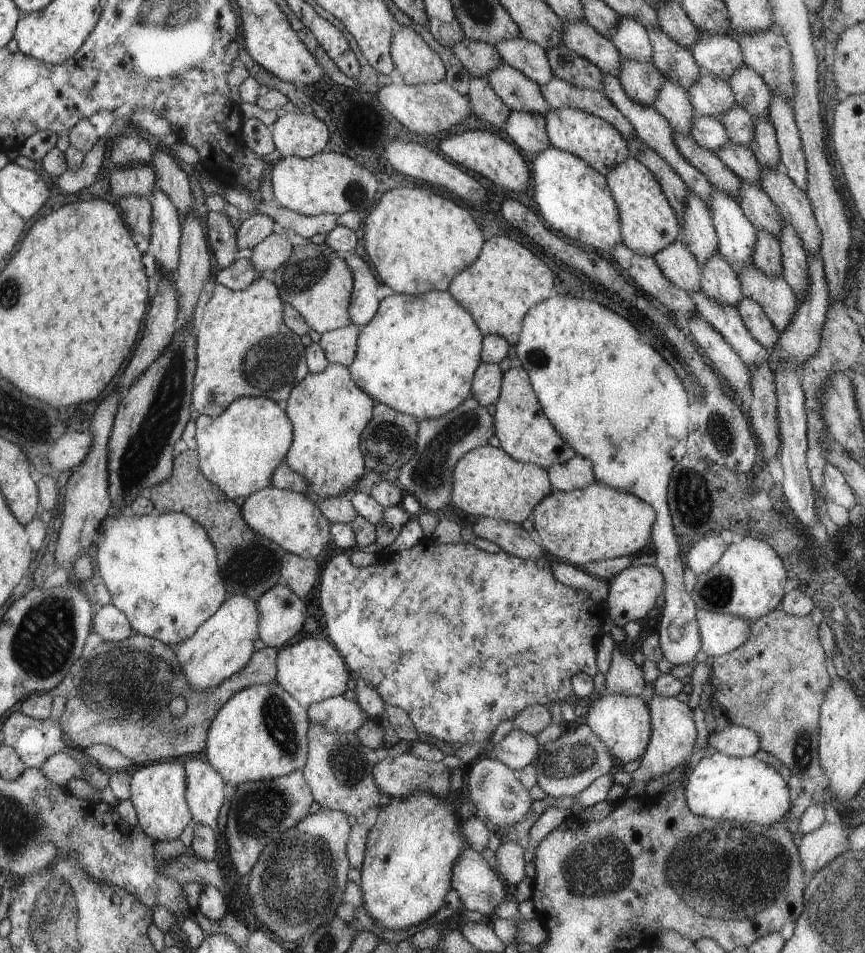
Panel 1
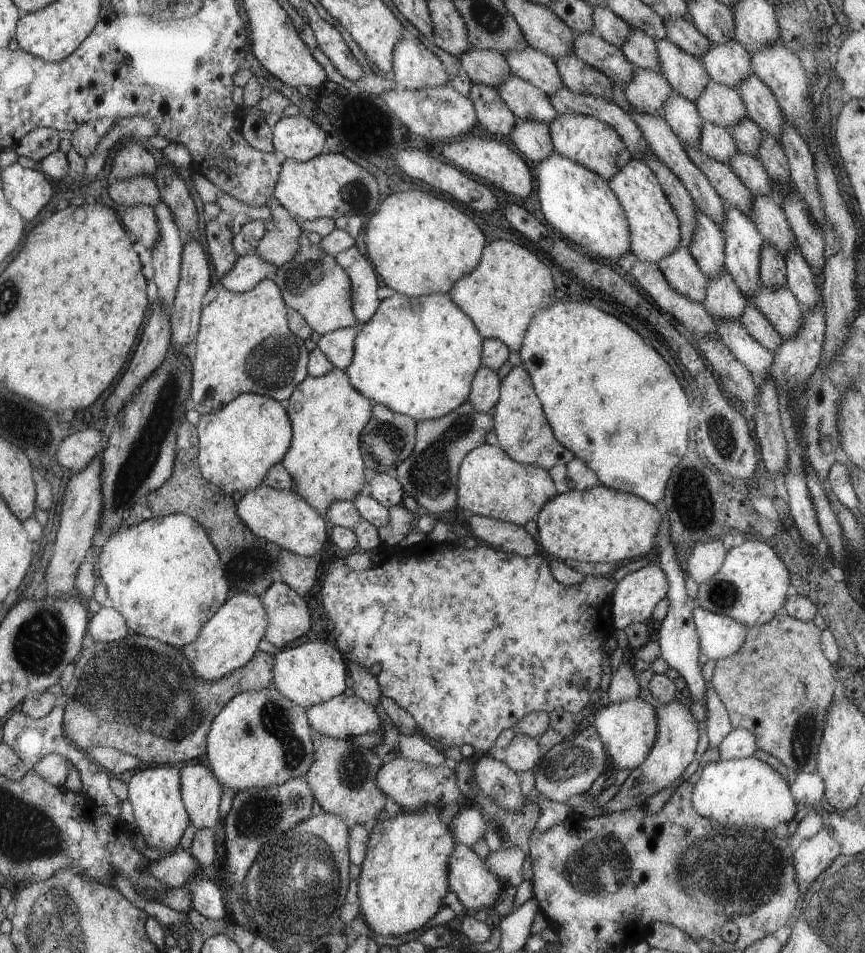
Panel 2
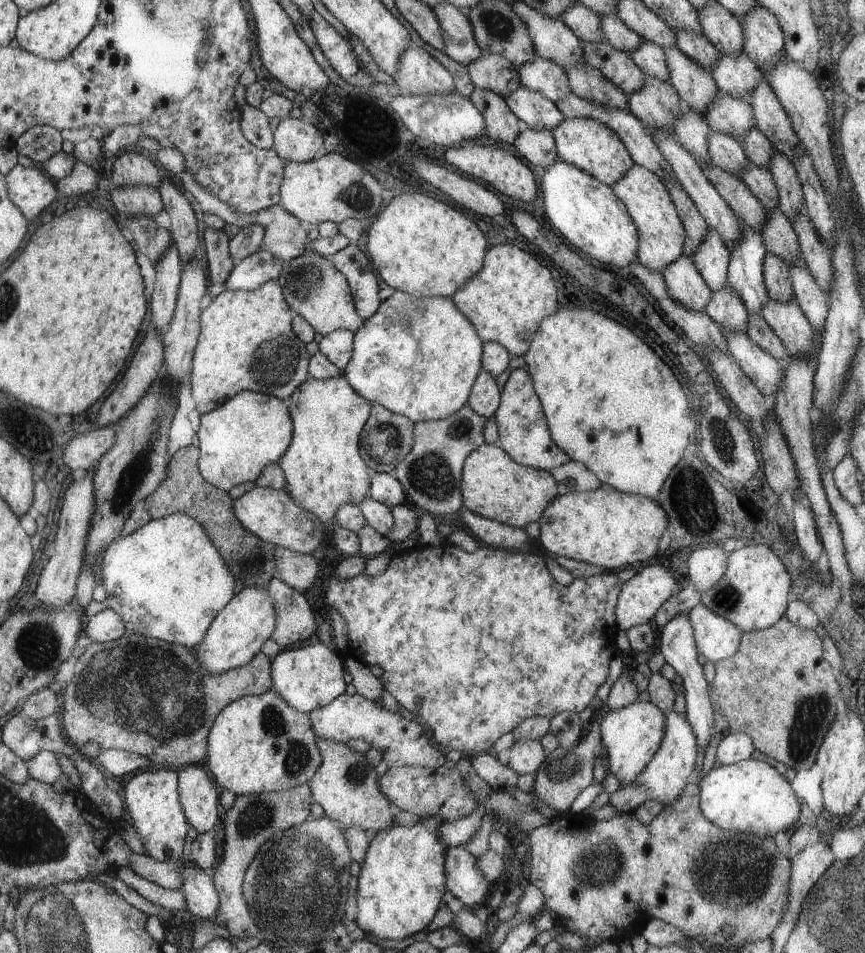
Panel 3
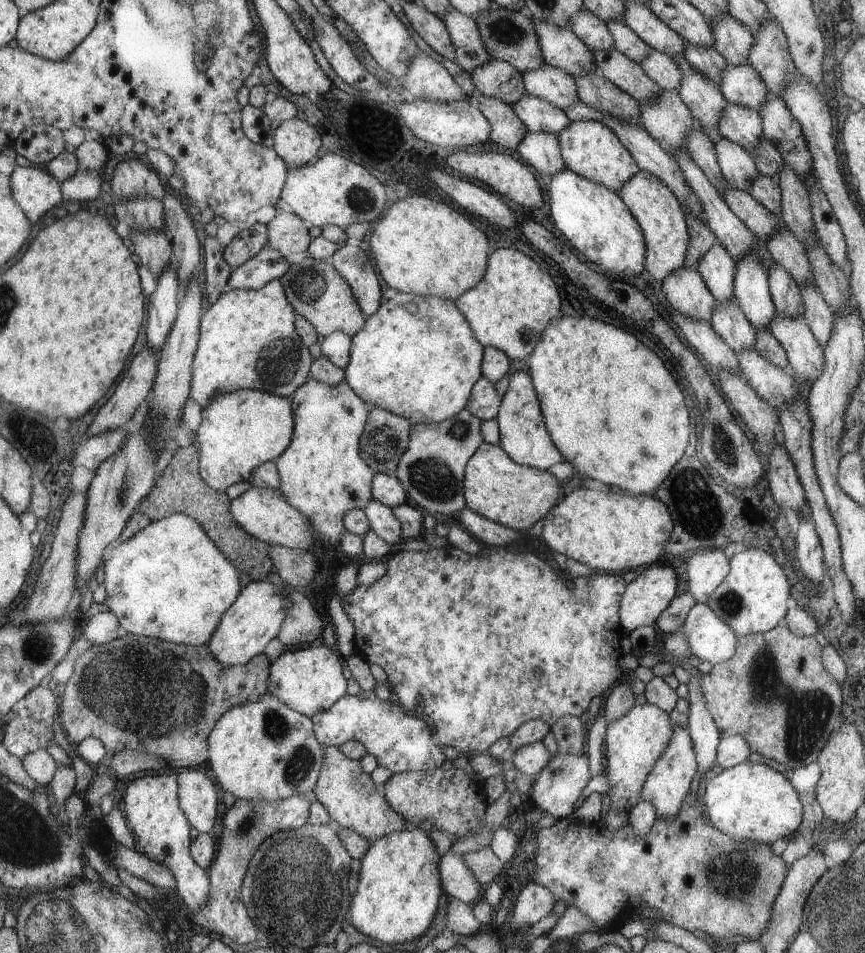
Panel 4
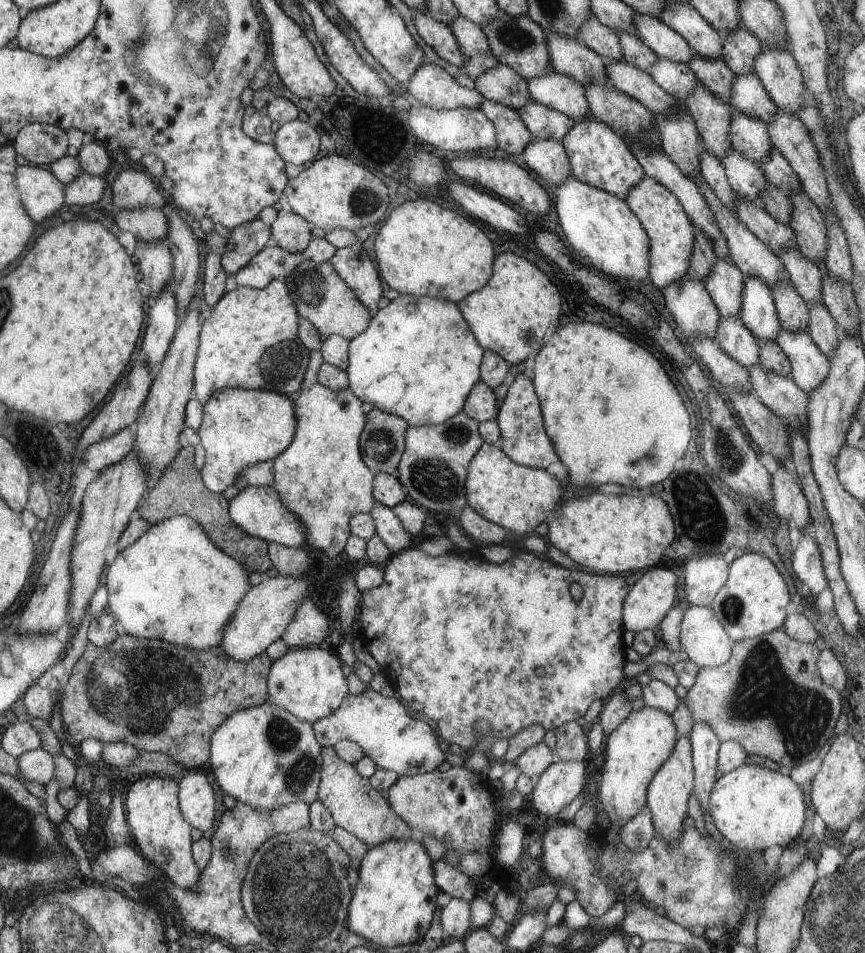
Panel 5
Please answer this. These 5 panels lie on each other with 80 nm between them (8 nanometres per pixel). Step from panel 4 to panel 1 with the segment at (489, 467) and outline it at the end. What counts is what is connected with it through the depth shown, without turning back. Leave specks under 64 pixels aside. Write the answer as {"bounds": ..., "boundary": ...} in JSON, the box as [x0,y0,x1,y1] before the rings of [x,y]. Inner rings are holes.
{"bounds":[451,445,553,525],"boundary":[[[484,445],[457,461],[453,470],[451,504],[472,516],[490,517],[522,525],[536,505],[553,491],[547,469],[514,460],[502,447]]]}

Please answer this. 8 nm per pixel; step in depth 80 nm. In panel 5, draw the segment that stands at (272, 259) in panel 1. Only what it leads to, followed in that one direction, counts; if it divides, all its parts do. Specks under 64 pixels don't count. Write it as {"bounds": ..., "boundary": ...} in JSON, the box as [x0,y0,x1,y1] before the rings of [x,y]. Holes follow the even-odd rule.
{"bounds":[270,208,313,253],"boundary":[[[287,208],[278,211],[270,228],[271,236],[277,239],[278,246],[291,253],[302,252],[312,240],[313,226]]]}

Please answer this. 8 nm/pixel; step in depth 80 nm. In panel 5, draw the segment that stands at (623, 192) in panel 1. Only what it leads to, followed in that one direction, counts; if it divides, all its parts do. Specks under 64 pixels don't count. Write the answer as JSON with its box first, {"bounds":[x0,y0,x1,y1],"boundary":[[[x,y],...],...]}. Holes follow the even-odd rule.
{"bounds":[625,175,695,291],"boundary":[[[646,175],[642,182],[630,190],[625,201],[640,219],[650,239],[650,282],[662,291],[668,285],[687,277],[695,241],[695,226],[674,194],[663,184]]]}

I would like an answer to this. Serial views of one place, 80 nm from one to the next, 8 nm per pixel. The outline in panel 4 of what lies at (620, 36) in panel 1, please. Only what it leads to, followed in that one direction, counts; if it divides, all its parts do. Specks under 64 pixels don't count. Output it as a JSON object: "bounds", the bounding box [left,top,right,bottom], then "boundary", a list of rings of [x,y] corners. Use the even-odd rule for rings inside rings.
{"bounds":[640,49,682,91],"boundary":[[[650,49],[649,56],[640,64],[662,91],[678,91],[682,86],[682,71],[677,62],[667,54]]]}

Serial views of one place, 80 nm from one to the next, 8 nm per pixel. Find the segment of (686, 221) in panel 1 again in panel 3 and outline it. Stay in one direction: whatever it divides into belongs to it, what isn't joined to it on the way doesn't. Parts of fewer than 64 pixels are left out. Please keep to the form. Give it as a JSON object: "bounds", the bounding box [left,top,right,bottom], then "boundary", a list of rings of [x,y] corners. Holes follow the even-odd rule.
{"bounds":[693,228,731,292],"boundary":[[[709,228],[706,240],[693,254],[693,263],[712,292],[727,284],[730,257],[731,252],[723,238],[714,229]]]}

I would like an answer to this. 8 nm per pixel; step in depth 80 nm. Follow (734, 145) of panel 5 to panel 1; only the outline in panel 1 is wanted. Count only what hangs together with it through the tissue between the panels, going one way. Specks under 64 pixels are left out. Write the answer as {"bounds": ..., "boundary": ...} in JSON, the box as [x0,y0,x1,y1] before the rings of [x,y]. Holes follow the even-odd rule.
{"bounds":[688,73,737,120],"boundary":[[[702,73],[698,82],[688,90],[694,112],[703,117],[714,117],[721,120],[723,114],[737,105],[731,86],[723,80]]]}

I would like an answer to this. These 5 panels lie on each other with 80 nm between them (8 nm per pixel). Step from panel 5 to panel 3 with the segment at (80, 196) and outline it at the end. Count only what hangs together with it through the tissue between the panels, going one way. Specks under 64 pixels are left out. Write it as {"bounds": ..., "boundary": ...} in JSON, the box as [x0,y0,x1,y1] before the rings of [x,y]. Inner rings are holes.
{"bounds":[57,160,100,198],"boundary":[[[75,160],[73,172],[57,182],[58,190],[64,198],[88,196],[96,190],[100,175],[100,169]]]}

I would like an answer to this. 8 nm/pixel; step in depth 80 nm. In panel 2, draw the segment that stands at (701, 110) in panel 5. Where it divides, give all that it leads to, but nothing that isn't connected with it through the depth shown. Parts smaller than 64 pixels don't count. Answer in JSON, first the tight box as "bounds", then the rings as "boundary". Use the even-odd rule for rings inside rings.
{"bounds":[657,39,711,101],"boundary":[[[668,39],[657,42],[661,64],[661,73],[678,94],[689,101],[695,100],[703,93],[711,80],[704,68],[703,61],[686,54]]]}

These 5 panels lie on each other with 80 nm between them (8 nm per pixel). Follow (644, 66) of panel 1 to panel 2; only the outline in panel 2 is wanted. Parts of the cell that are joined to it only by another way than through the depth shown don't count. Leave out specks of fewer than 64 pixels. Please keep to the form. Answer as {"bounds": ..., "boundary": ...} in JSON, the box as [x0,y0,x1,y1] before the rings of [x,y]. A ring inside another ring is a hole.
{"bounds":[624,67,673,116],"boundary":[[[635,67],[633,79],[624,89],[626,100],[640,114],[661,116],[665,102],[673,93],[662,73]]]}

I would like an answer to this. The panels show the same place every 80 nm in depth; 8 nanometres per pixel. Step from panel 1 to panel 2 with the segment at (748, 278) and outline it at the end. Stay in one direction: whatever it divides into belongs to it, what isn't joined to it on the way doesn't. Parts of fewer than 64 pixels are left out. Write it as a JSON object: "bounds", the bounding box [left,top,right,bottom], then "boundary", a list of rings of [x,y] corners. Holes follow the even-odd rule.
{"bounds":[755,286,803,341],"boundary":[[[764,286],[757,289],[755,306],[770,321],[784,341],[793,339],[803,325],[803,312],[797,298],[788,287],[772,290]]]}

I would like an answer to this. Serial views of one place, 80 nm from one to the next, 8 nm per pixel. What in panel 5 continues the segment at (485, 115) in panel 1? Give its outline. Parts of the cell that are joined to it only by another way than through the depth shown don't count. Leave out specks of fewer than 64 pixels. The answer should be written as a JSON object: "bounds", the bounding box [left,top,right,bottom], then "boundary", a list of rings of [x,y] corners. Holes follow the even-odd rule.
{"bounds":[480,99,534,156],"boundary":[[[485,99],[480,110],[495,126],[498,146],[504,152],[518,156],[534,140],[516,109]]]}

